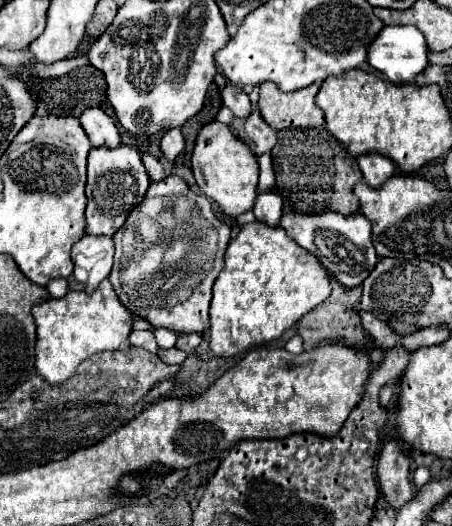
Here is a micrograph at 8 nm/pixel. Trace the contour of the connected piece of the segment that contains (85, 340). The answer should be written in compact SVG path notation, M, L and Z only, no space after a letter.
M110 280L100 282L94 294L84 294L84 292L68 292L64 298L50 298L36 308L32 308L32 316L36 322L36 372L50 384L64 384L68 378L76 374L76 368L80 362L84 362L88 356L98 354L98 352L114 352L126 344L128 334L132 332L132 314L120 304Z

